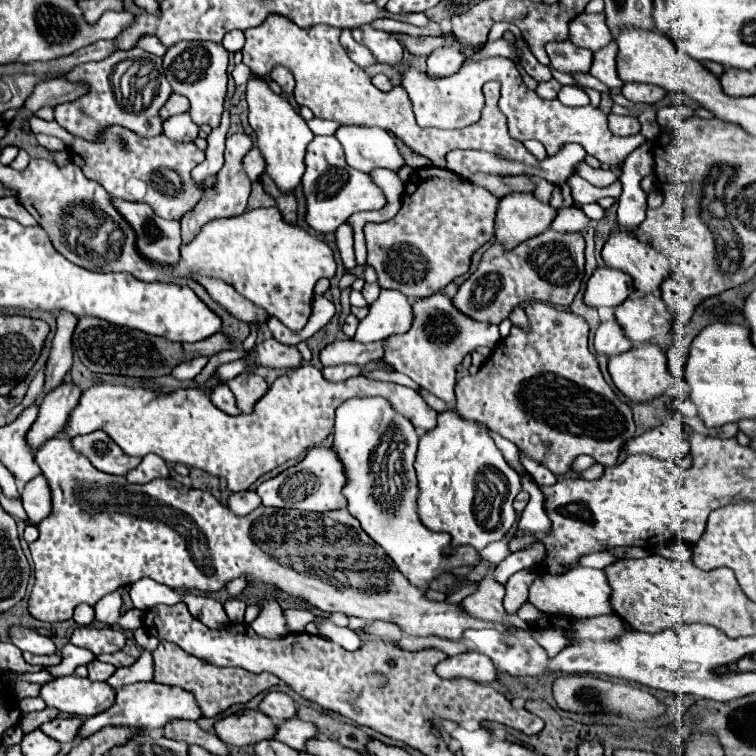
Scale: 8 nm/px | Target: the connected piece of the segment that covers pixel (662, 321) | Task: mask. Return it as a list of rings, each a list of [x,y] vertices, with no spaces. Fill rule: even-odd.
[[[654,294],[622,302],[616,308],[616,320],[634,344],[644,344],[658,334],[668,334],[674,324],[674,316],[666,308],[664,300]]]

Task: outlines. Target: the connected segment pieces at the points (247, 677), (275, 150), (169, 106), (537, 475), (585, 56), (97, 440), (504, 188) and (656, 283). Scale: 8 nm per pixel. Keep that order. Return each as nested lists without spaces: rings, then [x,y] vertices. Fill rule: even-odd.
[[[160,642],[152,654],[154,654],[154,682],[168,684],[168,686],[180,686],[192,692],[196,696],[198,706],[208,718],[214,718],[226,712],[234,704],[246,704],[260,692],[270,690],[280,682],[280,678],[276,678],[274,674],[266,674],[266,672],[252,674],[242,668],[218,668],[206,660],[198,660],[190,656],[180,646],[170,644],[170,642]]]
[[[250,74],[246,84],[246,100],[250,108],[250,114],[248,114],[250,126],[256,132],[258,148],[266,158],[266,174],[278,184],[282,192],[294,190],[302,180],[306,146],[310,144],[314,134],[310,132],[304,118],[294,110],[294,106],[284,96],[274,94],[268,86],[268,80],[262,76]]]
[[[172,94],[172,96],[168,98],[168,102],[164,104],[164,108],[160,110],[160,116],[162,116],[162,120],[166,120],[166,118],[170,118],[170,116],[174,116],[174,114],[186,112],[188,108],[190,108],[190,102],[188,102],[184,96]]]
[[[520,452],[520,462],[522,462],[522,466],[526,468],[526,472],[532,474],[534,480],[538,480],[538,484],[550,486],[550,484],[554,484],[554,482],[558,480],[558,476],[552,474],[544,464],[540,464],[540,462],[532,460],[532,458],[528,458],[524,452]]]
[[[570,40],[566,42],[550,42],[546,44],[546,52],[552,60],[552,68],[564,74],[588,72],[592,66],[592,52],[586,48],[574,46]]]
[[[92,432],[86,436],[76,436],[72,438],[74,450],[84,454],[94,468],[106,474],[118,474],[124,476],[128,470],[136,468],[142,458],[138,456],[128,456],[124,454],[118,444],[114,444],[110,438],[106,438],[104,432]]]
[[[472,174],[470,180],[474,180],[478,186],[488,188],[496,198],[502,198],[512,192],[534,192],[534,180],[526,176],[490,176],[490,174]]]
[[[614,226],[610,230],[610,236],[604,244],[604,250],[602,250],[602,258],[606,262],[606,266],[610,268],[620,268],[622,272],[630,274],[632,280],[634,280],[634,286],[642,292],[654,292],[660,288],[660,284],[666,280],[668,272],[670,272],[670,264],[666,260],[666,256],[662,256],[650,242],[644,242],[640,238],[636,238],[636,230],[638,226],[634,228],[624,228],[624,226]]]

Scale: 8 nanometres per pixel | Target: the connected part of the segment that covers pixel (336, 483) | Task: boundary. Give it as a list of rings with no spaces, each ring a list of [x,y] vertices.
[[[314,446],[310,448],[304,460],[300,460],[296,466],[286,468],[276,478],[262,482],[256,492],[262,498],[264,506],[296,508],[296,510],[306,510],[306,512],[330,512],[330,510],[346,508],[346,498],[342,494],[344,486],[346,486],[346,474],[334,448]]]

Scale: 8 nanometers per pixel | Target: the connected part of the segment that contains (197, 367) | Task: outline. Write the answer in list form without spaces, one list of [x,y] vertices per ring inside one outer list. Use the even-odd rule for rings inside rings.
[[[197,357],[185,363],[180,363],[172,371],[172,376],[178,380],[190,380],[190,378],[196,378],[202,368],[206,366],[209,357]]]

